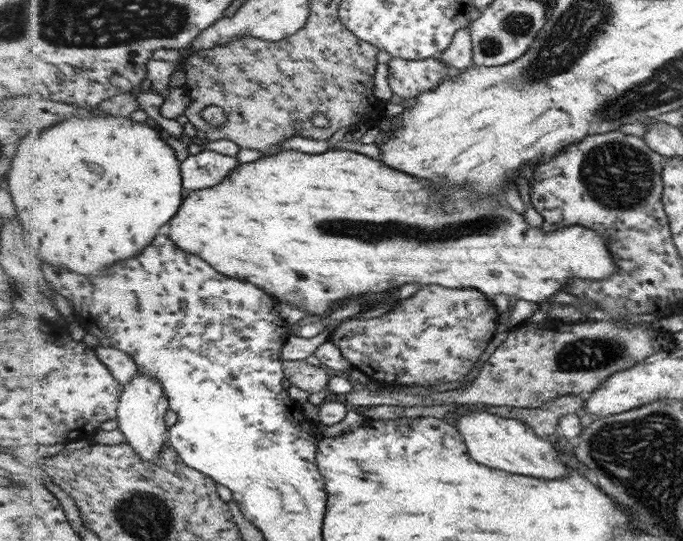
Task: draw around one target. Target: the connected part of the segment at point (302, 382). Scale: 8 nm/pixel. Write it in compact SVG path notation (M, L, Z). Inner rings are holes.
M286 360L284 375L291 384L306 390L309 394L318 393L328 386L328 374L321 366L312 366L305 360Z

